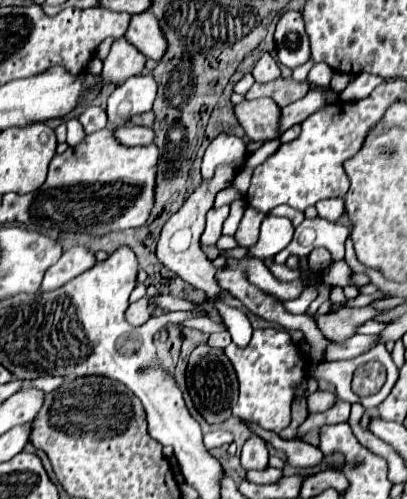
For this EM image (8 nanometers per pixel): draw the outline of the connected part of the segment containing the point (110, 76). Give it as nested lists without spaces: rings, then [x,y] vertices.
[[[119,38],[113,42],[109,56],[103,62],[103,80],[111,82],[111,84],[121,84],[127,78],[141,74],[141,70],[145,68],[145,56],[131,46],[125,38]]]

